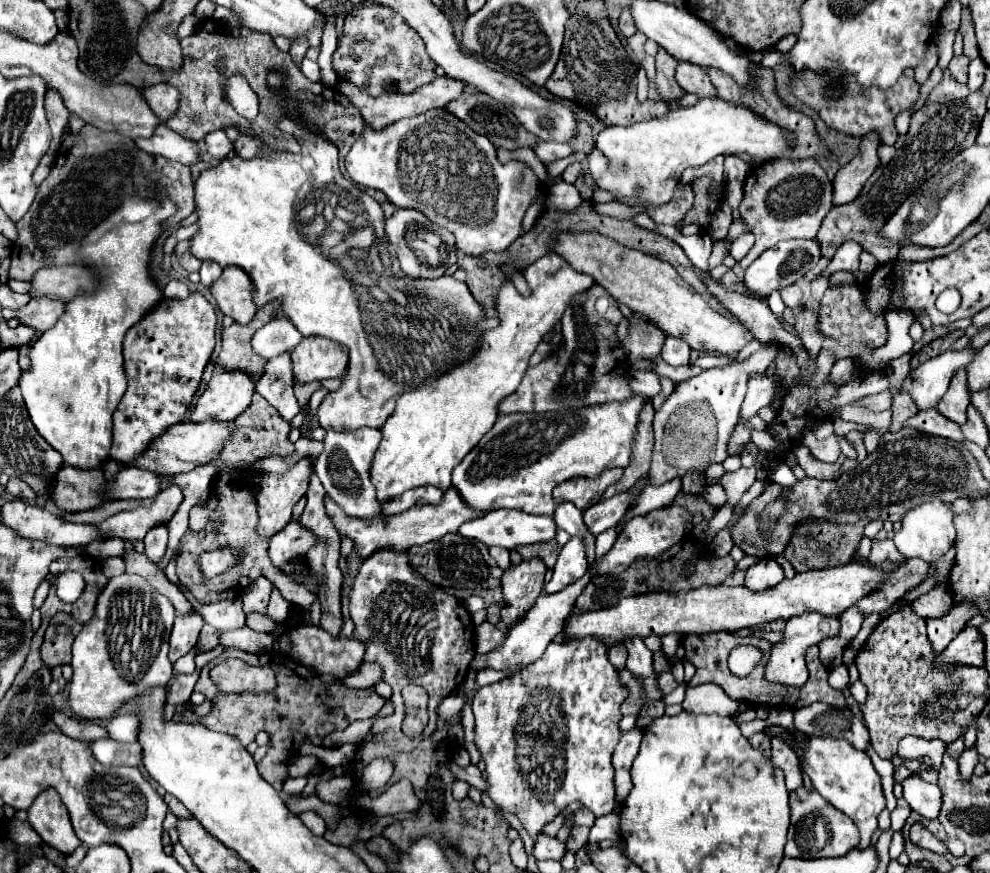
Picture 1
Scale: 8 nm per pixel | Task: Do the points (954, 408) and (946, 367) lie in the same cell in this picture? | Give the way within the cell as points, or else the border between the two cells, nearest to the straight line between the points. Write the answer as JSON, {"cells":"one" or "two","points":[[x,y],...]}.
{"cells":"two","points":[[936,407],[947,392],[954,374],[958,370],[966,369]]}

